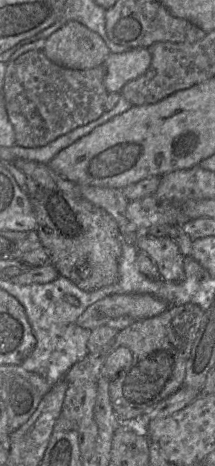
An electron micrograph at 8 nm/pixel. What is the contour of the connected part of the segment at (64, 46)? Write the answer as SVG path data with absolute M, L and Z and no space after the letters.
M70 20L46 39L44 53L62 67L90 69L102 66L111 51L98 33Z

